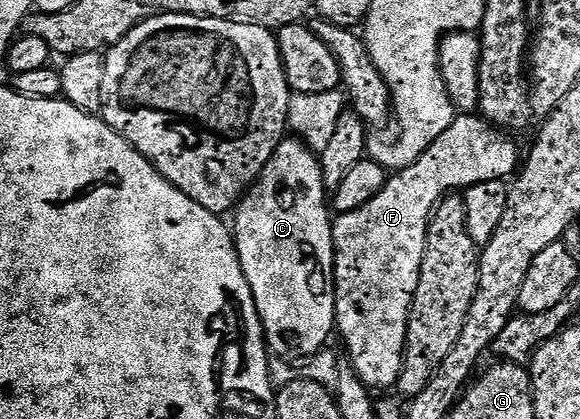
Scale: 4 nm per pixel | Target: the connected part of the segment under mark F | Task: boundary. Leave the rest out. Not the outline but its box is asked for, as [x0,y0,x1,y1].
[333,114,519,388]

